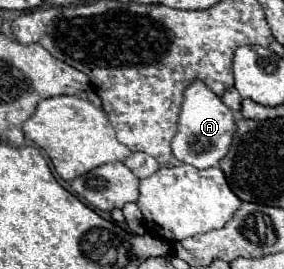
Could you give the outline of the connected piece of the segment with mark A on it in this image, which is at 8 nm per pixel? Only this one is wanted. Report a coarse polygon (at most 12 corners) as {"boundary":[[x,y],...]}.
{"boundary":[[199,79],[183,93],[177,161],[217,167],[233,111]]}

